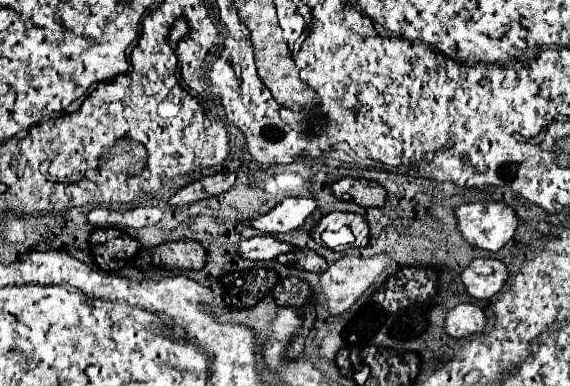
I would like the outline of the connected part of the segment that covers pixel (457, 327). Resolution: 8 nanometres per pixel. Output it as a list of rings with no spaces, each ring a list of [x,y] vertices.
[[[461,303],[447,313],[445,333],[451,337],[467,337],[481,333],[487,325],[487,315],[481,307],[473,303]]]

